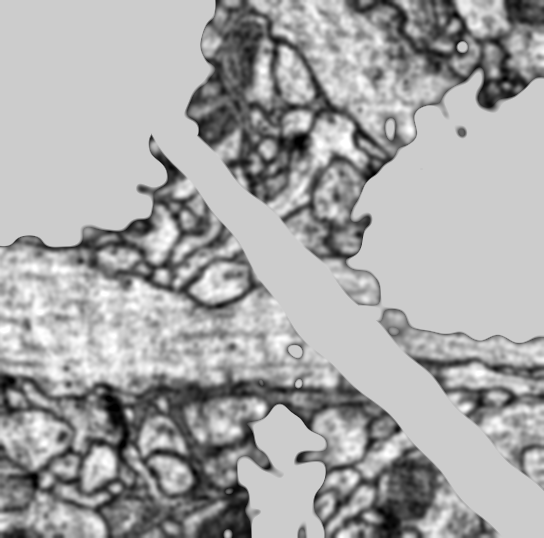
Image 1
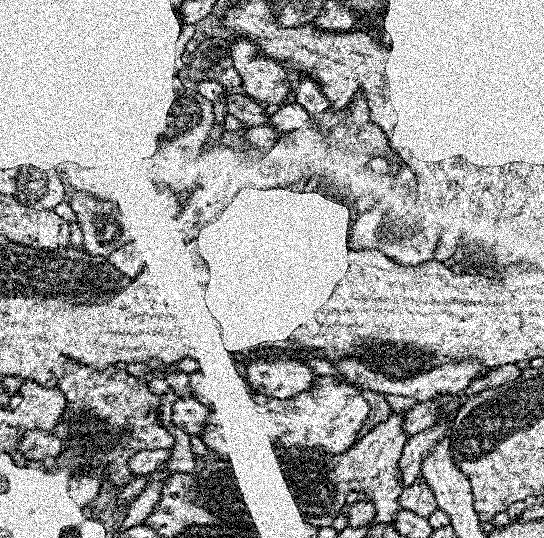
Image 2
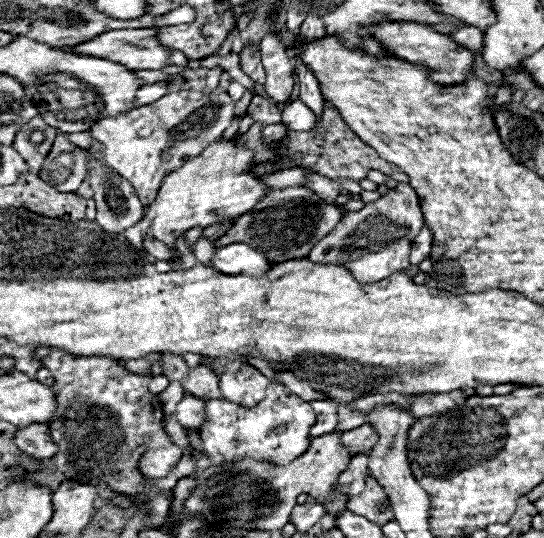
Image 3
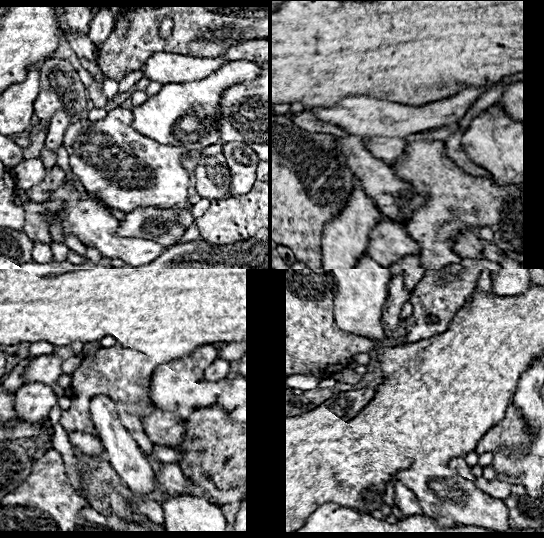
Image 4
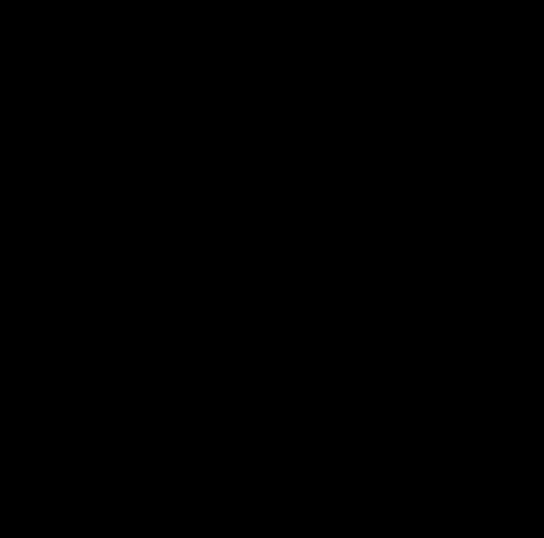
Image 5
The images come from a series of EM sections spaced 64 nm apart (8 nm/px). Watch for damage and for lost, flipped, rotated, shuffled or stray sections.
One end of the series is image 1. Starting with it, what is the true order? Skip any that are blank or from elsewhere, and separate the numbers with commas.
1, 4, 2, 3

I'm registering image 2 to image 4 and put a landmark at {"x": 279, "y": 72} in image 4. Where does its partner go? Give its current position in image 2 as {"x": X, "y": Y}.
{"x": 543, "y": 327}

